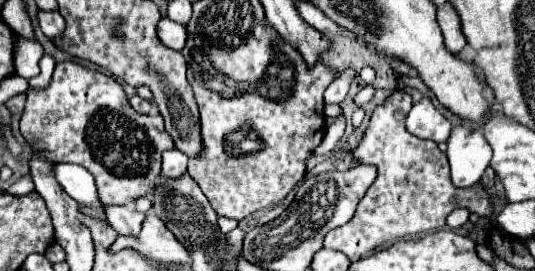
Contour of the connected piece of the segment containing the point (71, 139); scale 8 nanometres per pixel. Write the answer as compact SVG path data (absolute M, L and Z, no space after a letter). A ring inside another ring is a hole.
M70 60L56 64L48 88L28 88L24 114L20 118L20 132L32 146L44 150L48 160L84 166L96 178L100 200L106 204L128 204L150 196L160 180L162 152L174 148L174 140L164 130L160 114L150 116L136 112L130 106L124 88L114 78Z

